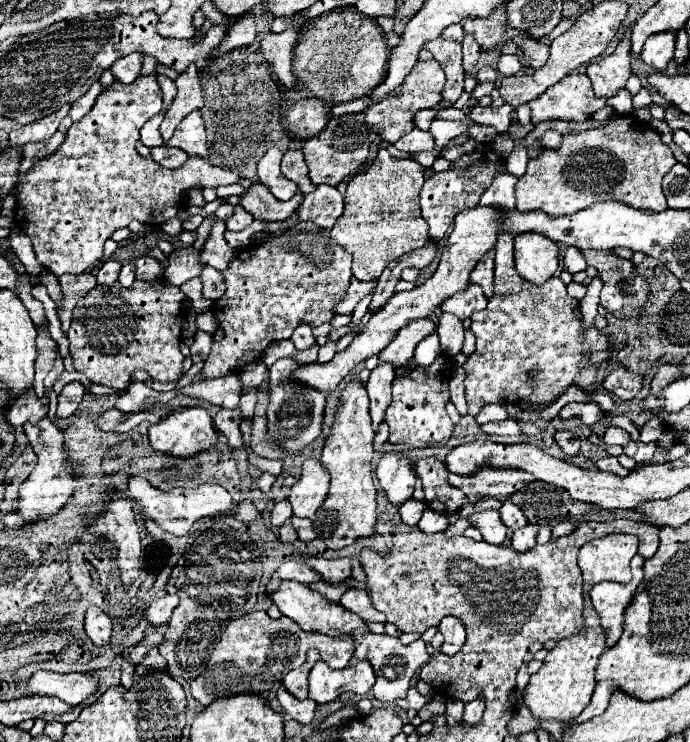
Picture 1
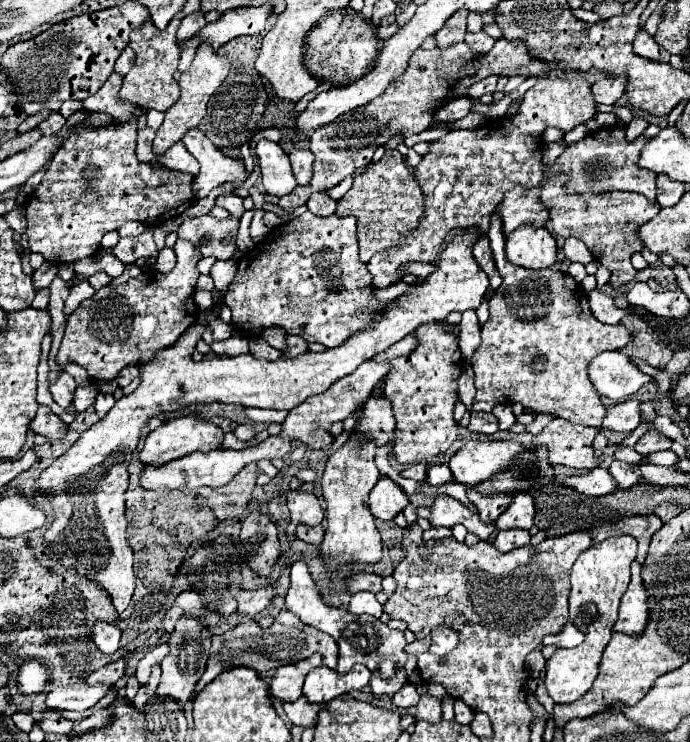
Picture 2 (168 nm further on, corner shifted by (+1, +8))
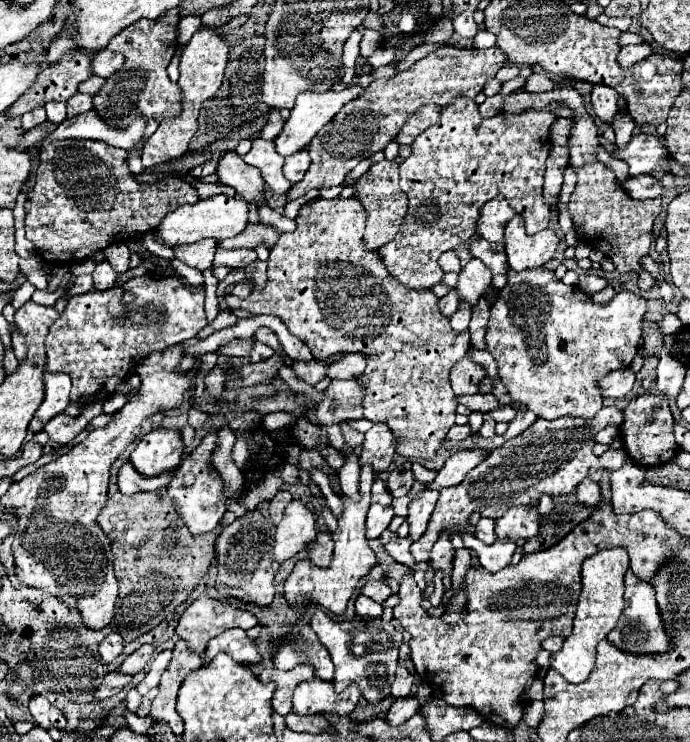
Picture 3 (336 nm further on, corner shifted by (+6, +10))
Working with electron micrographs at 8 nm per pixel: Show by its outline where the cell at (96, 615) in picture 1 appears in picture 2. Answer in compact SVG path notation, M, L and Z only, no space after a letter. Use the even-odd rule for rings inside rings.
M96 622L94 624L94 644L100 648L100 652L104 654L114 654L120 646L120 628L116 628L114 624L106 624L106 622Z

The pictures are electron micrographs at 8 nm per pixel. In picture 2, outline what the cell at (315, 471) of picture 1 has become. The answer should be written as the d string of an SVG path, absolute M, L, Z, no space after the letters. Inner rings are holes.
M288 492L288 510L290 510L290 524L284 530L288 542L292 542L296 538L296 528L300 524L316 526L324 518L318 498L308 492Z

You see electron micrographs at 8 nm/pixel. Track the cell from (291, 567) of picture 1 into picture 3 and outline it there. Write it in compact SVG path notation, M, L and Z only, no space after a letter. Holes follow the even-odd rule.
M207 596L193 600L177 624L177 636L187 642L189 650L203 654L207 642L229 628L249 630L257 624L257 618L233 604L219 602Z

